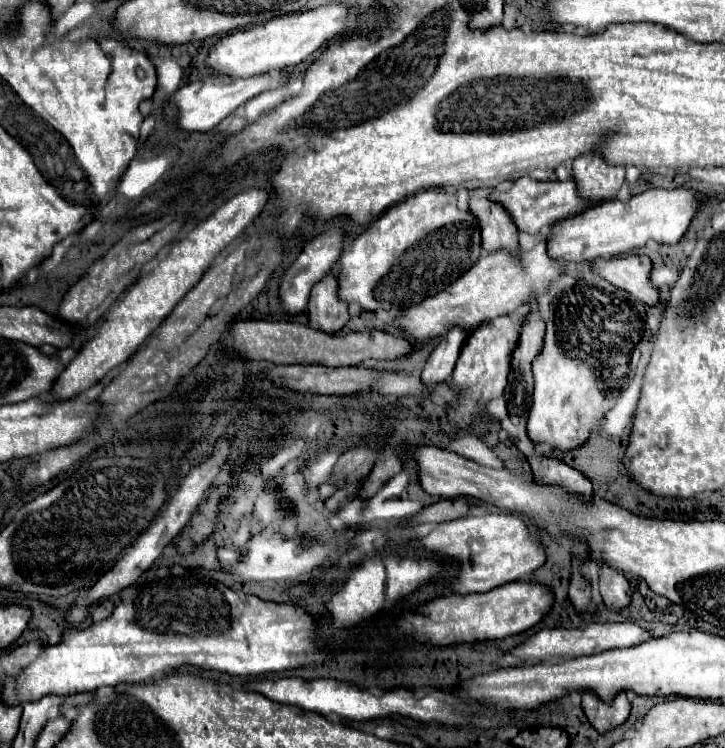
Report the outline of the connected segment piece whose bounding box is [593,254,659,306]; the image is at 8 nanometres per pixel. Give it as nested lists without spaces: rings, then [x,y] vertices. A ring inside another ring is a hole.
[[[629,254],[623,258],[597,258],[593,262],[593,270],[599,272],[605,280],[609,280],[617,288],[625,288],[633,298],[657,306],[659,304],[659,288],[651,282],[653,262],[645,254]]]

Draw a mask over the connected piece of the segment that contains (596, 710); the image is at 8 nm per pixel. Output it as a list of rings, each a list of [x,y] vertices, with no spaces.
[[[583,690],[581,692],[583,698],[583,710],[589,718],[589,722],[599,730],[599,732],[607,732],[619,724],[623,724],[629,716],[629,700],[625,696],[625,692],[619,692],[609,704],[605,704],[595,692],[591,690]]]

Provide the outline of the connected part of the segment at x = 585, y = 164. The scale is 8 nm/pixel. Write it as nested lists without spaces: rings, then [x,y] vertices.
[[[587,152],[575,158],[573,176],[581,196],[589,200],[613,200],[625,182],[625,166],[609,164],[601,154]]]

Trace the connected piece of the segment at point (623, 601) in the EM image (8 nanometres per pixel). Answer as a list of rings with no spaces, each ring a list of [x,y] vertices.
[[[599,562],[599,588],[605,604],[625,608],[631,600],[631,584],[625,574],[615,568],[609,568],[605,562]]]

